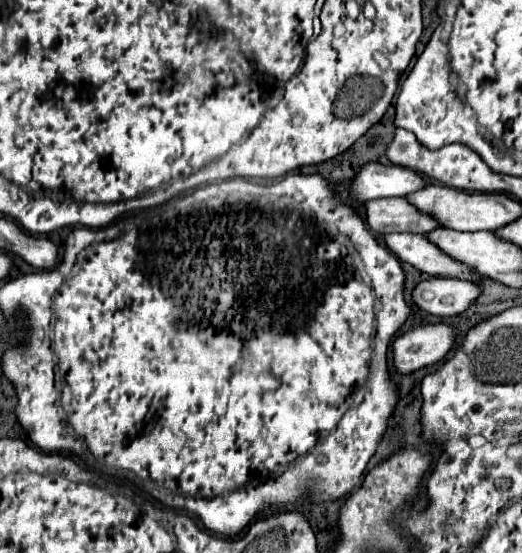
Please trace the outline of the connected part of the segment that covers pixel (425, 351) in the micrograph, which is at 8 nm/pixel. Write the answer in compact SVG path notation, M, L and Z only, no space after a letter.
M429 323L407 331L393 341L393 359L399 373L439 363L455 343L455 329L447 323Z

